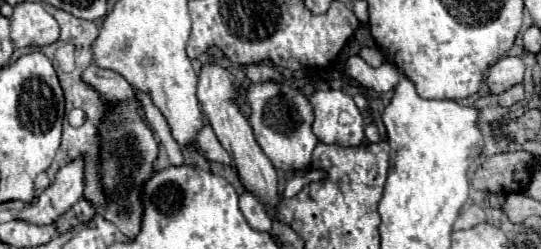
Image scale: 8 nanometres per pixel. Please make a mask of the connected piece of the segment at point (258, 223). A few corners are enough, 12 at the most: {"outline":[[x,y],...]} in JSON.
{"outline":[[254,195],[240,197],[240,209],[252,229],[270,231],[270,217]]}

